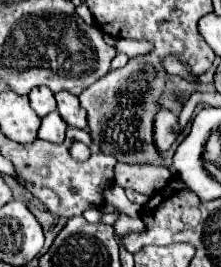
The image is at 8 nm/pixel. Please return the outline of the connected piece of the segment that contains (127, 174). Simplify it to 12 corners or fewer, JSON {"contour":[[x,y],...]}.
{"contour":[[118,163],[114,182],[152,197],[166,181],[166,167]]}

